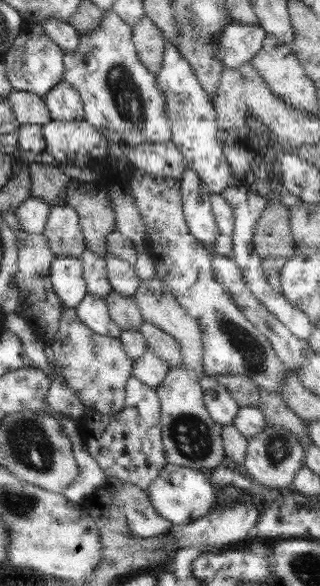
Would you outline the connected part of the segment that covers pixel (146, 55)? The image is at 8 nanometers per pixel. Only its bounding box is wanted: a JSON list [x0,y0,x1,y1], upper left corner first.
[131,16,166,75]

